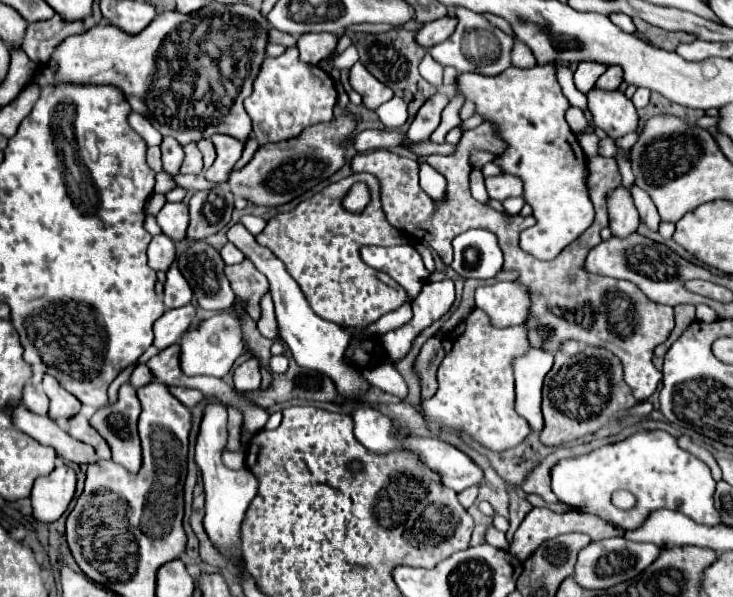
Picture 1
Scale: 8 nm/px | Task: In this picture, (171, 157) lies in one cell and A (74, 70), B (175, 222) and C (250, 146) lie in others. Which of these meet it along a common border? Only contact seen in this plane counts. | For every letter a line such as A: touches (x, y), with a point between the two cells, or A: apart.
A: touches (174, 138)
B: apart
C: apart

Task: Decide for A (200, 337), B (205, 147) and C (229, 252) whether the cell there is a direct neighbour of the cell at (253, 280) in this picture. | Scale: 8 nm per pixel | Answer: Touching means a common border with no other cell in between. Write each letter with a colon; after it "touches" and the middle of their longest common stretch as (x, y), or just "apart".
A: touches (245, 304)
B: apart
C: touches (235, 263)

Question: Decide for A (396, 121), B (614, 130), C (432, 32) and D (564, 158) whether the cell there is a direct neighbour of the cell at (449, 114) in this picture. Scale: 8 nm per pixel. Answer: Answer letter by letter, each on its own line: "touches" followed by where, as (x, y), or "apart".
A: apart
B: apart
C: apart
D: touches (460, 94)

